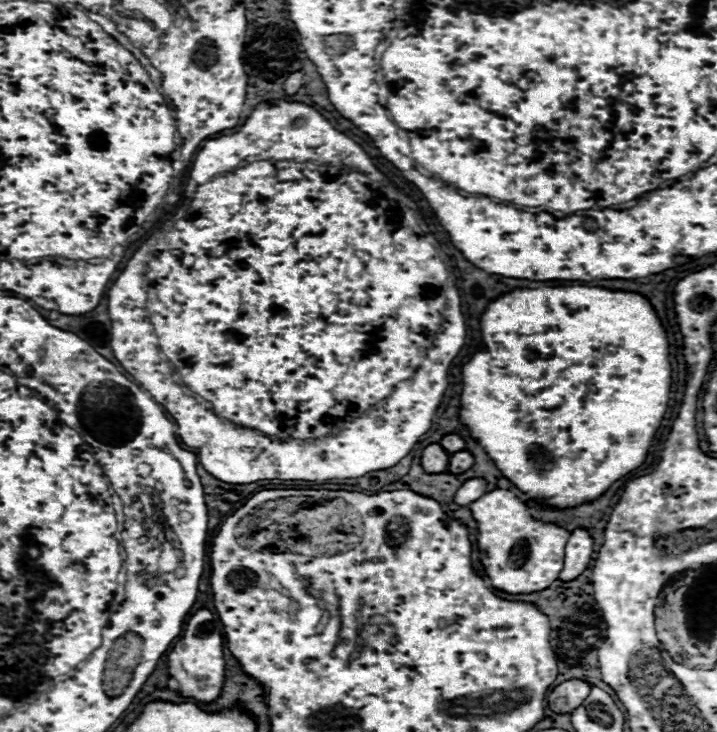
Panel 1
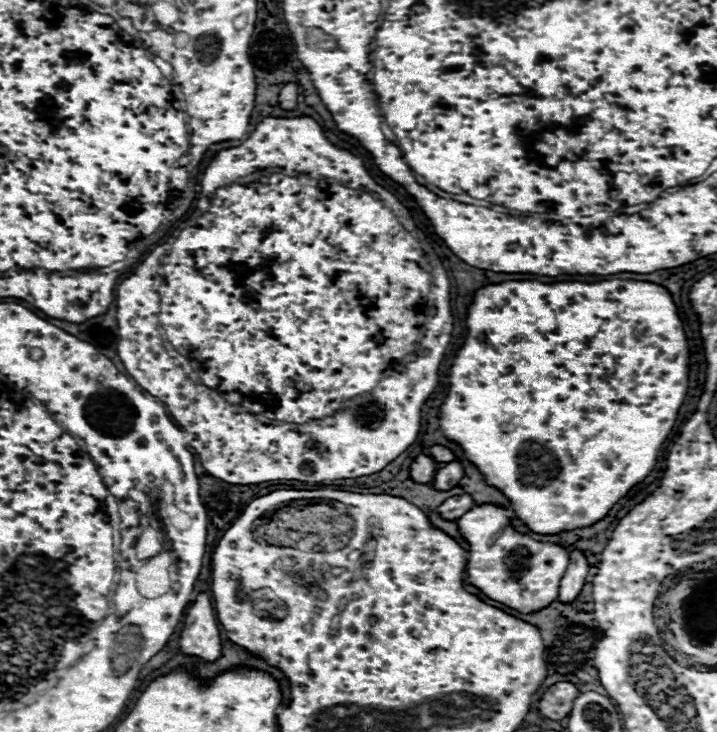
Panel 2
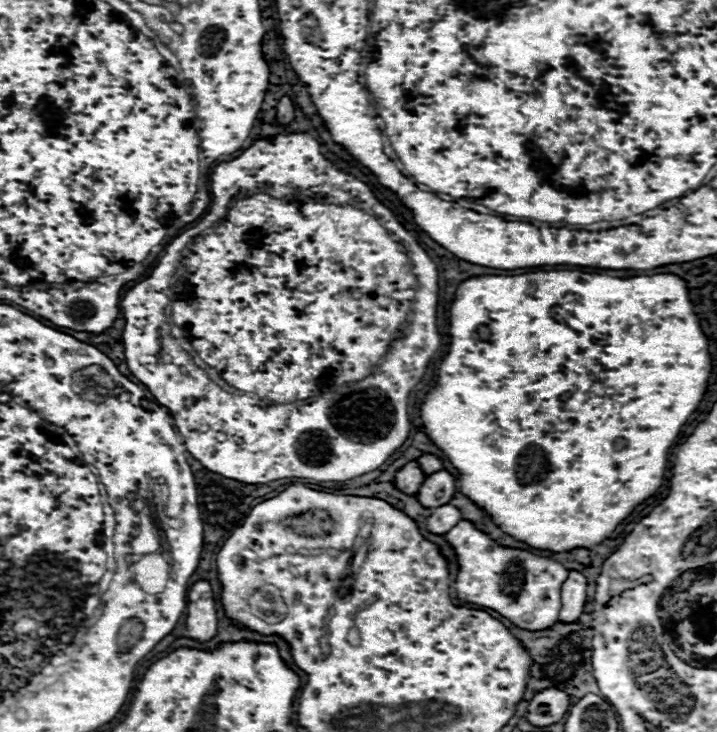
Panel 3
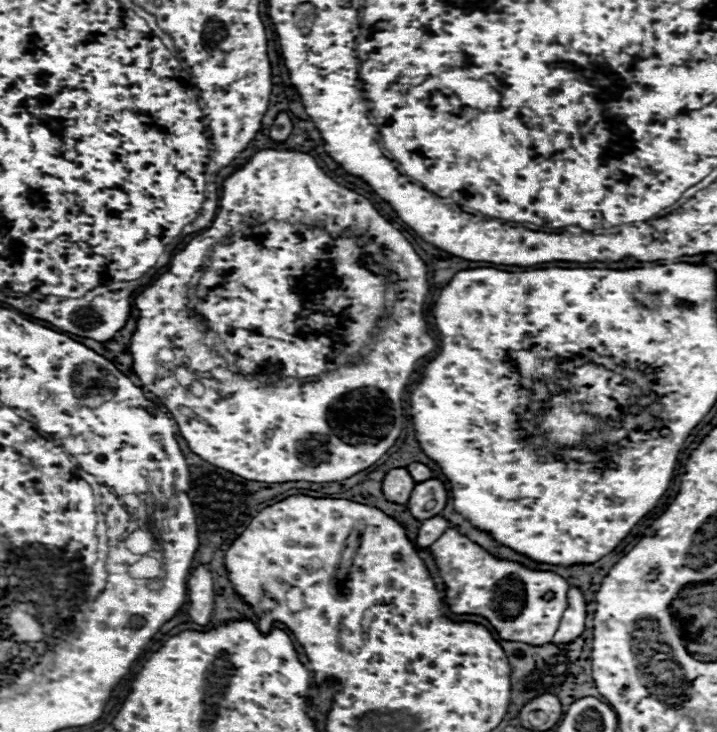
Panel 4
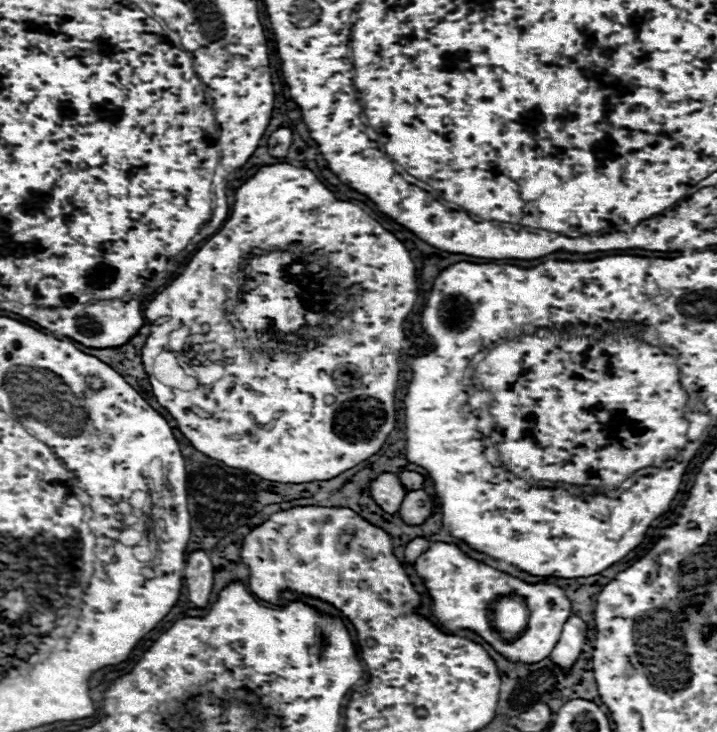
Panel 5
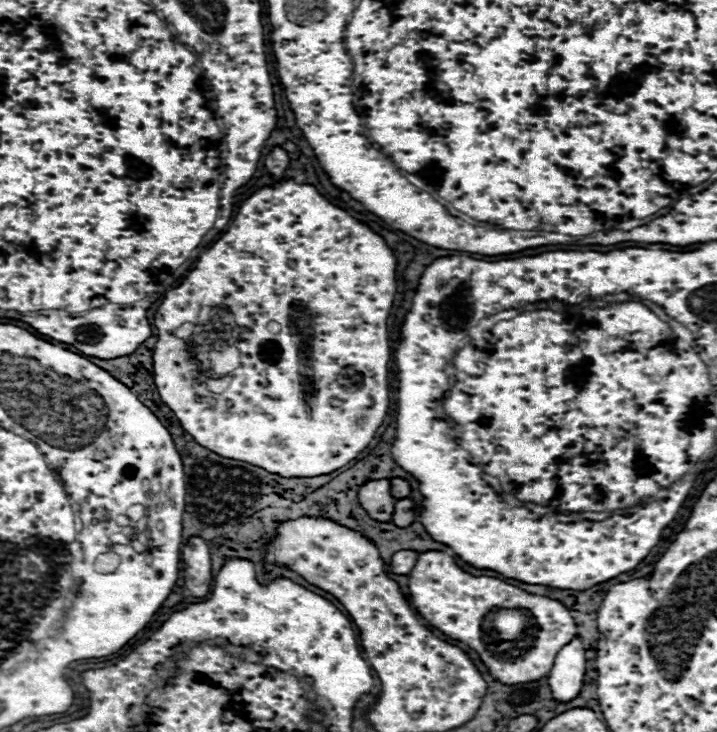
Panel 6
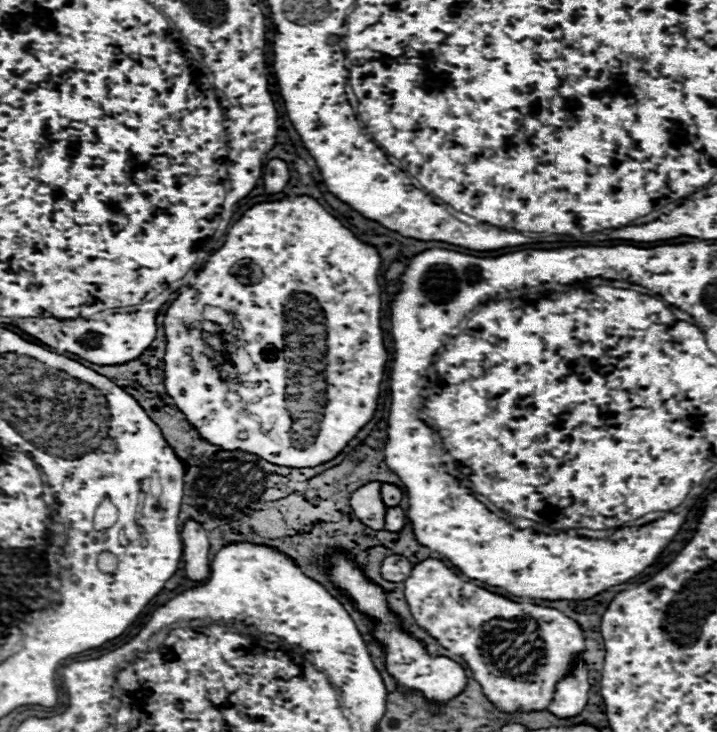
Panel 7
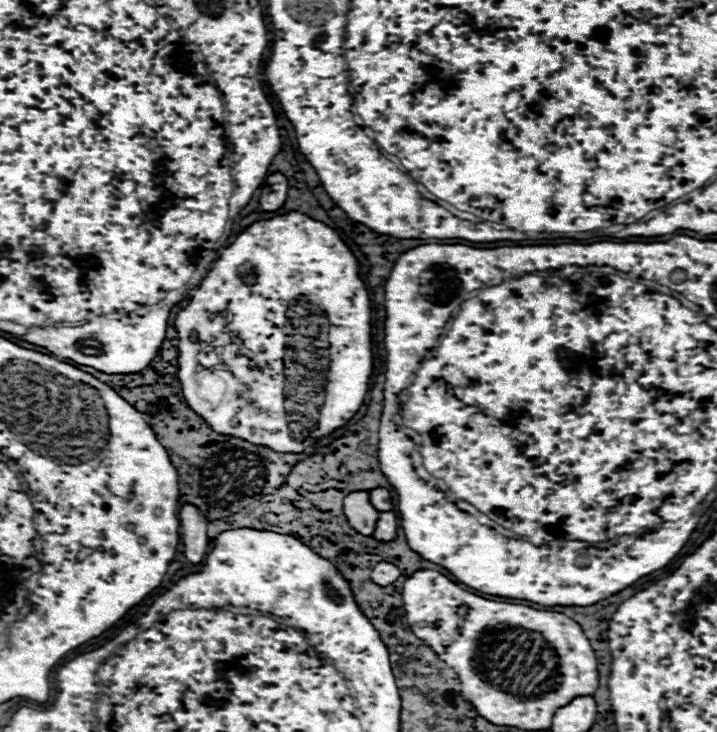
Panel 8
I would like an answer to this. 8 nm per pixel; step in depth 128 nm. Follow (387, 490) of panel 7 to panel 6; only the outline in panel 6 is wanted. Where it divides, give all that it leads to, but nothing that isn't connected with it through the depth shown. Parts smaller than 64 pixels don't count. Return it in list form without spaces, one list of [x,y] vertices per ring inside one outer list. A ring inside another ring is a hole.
[[[392,478],[390,484],[392,484],[392,496],[394,496],[396,500],[400,500],[400,498],[404,498],[404,496],[410,496],[410,492],[412,492],[410,482],[404,480],[404,478]]]

